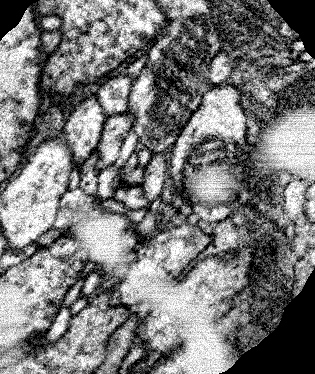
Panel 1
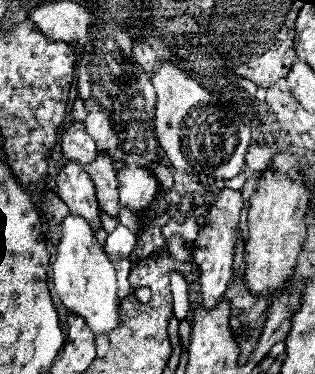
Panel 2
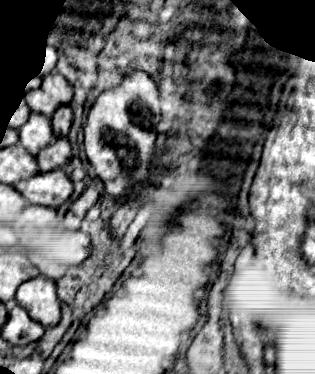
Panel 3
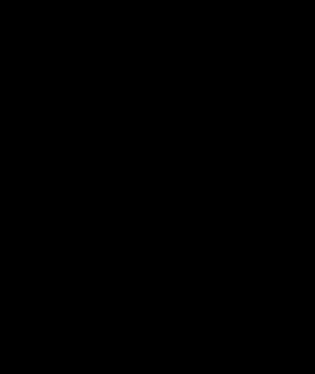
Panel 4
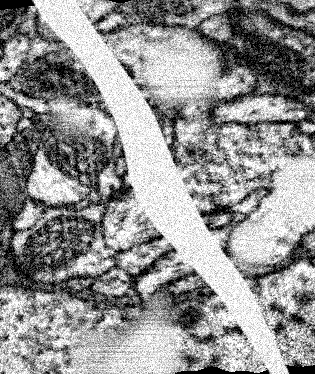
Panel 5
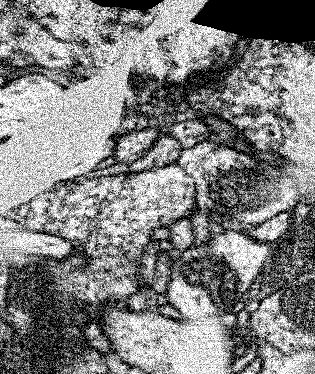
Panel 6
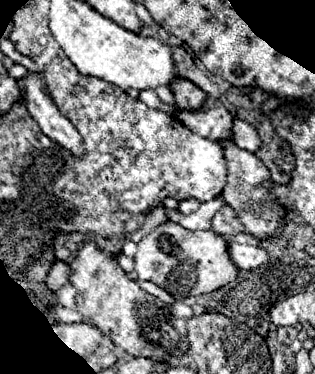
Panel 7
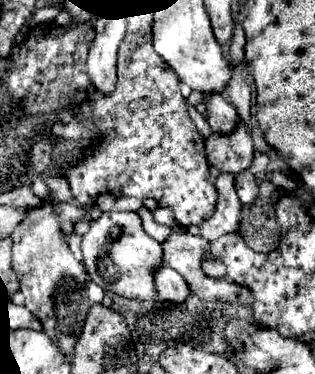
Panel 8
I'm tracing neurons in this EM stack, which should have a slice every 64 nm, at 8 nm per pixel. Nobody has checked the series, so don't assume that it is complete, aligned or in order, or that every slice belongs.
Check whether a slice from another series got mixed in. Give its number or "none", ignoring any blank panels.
3

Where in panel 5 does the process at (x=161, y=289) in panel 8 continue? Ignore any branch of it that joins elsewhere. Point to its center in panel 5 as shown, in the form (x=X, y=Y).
(x=30, y=214)

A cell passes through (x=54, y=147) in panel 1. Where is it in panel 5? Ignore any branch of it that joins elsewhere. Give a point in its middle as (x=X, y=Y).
(x=271, y=234)

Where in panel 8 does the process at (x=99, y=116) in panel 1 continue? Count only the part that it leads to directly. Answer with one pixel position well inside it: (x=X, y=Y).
(x=222, y=117)

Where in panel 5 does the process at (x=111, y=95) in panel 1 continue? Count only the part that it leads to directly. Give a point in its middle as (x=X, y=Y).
(x=115, y=283)

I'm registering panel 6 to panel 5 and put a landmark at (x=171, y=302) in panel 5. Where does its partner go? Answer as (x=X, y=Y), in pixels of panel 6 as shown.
(x=152, y=102)

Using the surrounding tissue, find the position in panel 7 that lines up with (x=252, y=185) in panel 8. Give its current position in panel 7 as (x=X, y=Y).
(x=243, y=126)

